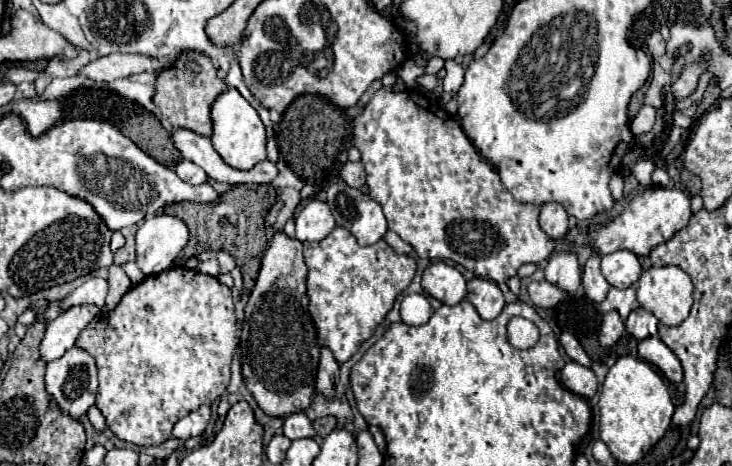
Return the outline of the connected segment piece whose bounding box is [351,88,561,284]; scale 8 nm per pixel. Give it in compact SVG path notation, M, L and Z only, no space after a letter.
M381 88L369 104L351 120L353 146L361 152L361 162L367 172L369 196L377 200L387 216L389 230L409 242L419 258L453 260L479 278L507 282L517 276L521 264L539 264L551 256L561 240L549 238L539 226L539 206L517 202L499 180L497 170L483 160L461 124L441 106L439 100L421 94L419 90L387 90Z

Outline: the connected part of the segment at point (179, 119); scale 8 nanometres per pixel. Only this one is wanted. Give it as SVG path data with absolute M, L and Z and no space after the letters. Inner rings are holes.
M187 52L181 54L175 62L173 68L159 72L157 76L157 92L155 92L155 106L159 108L161 116L173 126L173 128L189 128L201 136L211 136L213 134L213 120L211 120L211 106L217 100L219 94L223 94L227 90L225 80L221 80L217 76L217 68L213 66L213 62L201 54L201 52ZM189 62L197 62L199 64L199 72L187 72L187 64Z

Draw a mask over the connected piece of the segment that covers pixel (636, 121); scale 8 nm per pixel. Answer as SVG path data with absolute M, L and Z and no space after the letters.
M643 106L643 108L639 110L639 114L633 118L631 130L633 130L633 134L639 138L639 136L651 132L651 130L653 130L653 124L655 124L655 108L653 108L653 106Z

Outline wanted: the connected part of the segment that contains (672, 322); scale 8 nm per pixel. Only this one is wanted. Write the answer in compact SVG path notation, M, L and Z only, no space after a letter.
M651 266L649 270L645 270L637 282L637 300L639 304L655 314L659 318L661 324L665 326L677 326L681 324L687 316L689 316L689 310L691 310L691 304L693 304L693 284L691 284L691 278L687 276L687 272L683 272L681 268L675 268L675 266Z

